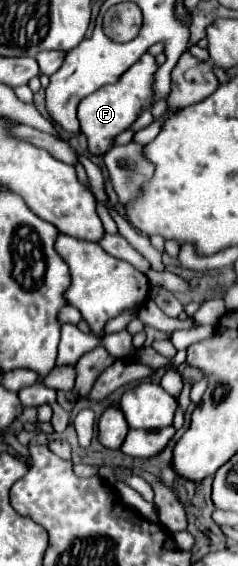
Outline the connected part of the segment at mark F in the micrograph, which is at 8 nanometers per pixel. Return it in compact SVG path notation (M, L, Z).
M142 54L142 58L130 66L118 82L106 84L100 90L92 92L78 104L78 122L80 130L88 136L88 146L92 154L104 154L110 148L110 142L116 134L124 132L134 124L134 120L148 108L152 98L152 78L158 64L154 56Z

